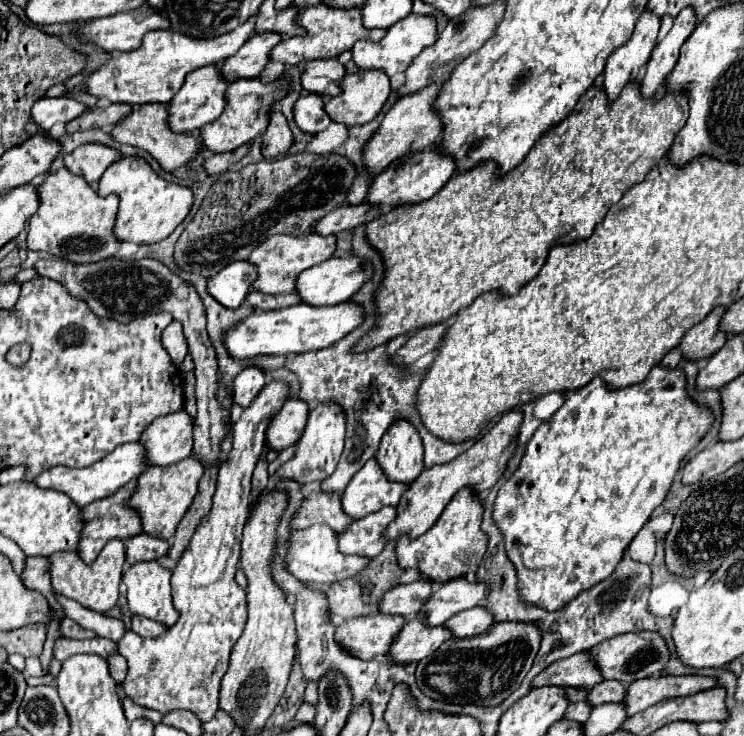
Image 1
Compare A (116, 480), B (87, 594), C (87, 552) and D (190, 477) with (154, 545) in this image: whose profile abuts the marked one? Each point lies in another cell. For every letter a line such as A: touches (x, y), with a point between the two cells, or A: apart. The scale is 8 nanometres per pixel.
A: apart
B: touches (125, 553)
C: touches (133, 535)
D: touches (155, 536)

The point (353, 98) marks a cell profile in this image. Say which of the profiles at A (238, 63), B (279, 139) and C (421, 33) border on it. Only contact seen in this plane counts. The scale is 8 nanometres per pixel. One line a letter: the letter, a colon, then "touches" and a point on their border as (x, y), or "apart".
A: apart
B: apart
C: touches (376, 70)

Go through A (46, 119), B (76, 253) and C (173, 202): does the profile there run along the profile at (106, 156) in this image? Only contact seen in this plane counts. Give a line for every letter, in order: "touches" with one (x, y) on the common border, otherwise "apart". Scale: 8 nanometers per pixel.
A: apart
B: touches (84, 179)
C: touches (107, 167)

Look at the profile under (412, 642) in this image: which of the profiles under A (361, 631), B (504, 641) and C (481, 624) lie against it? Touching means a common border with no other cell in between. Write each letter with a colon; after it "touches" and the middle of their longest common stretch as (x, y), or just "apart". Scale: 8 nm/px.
A: touches (395, 639)
B: touches (436, 649)
C: touches (448, 629)

